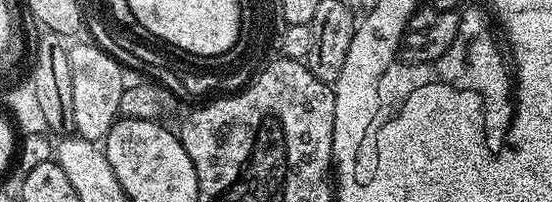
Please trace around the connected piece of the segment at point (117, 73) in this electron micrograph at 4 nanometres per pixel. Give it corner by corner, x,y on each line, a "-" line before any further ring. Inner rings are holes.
95,42
76,43
67,48
70,69
70,90
74,92
74,121
72,127
81,139
99,144
108,138
119,116
122,93
126,86
125,68
-
124,70
124,71
123,71

